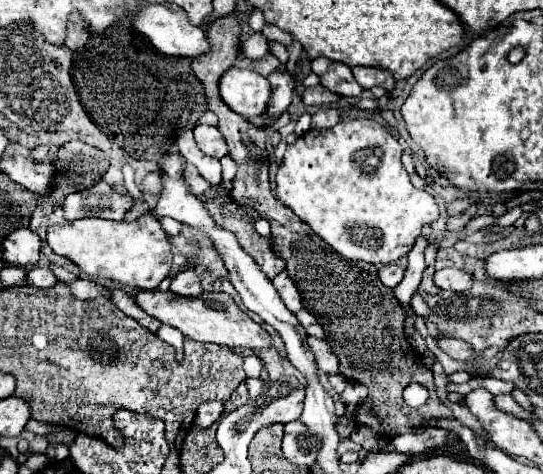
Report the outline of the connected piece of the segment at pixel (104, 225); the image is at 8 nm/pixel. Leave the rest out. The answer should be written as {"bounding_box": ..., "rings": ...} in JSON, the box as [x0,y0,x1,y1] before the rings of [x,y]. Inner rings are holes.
{"bounding_box":[48,212,172,290],"rings":[[[148,212],[134,222],[82,218],[48,228],[50,248],[74,262],[88,276],[110,278],[132,288],[154,290],[170,274],[172,248],[160,222]]]}

